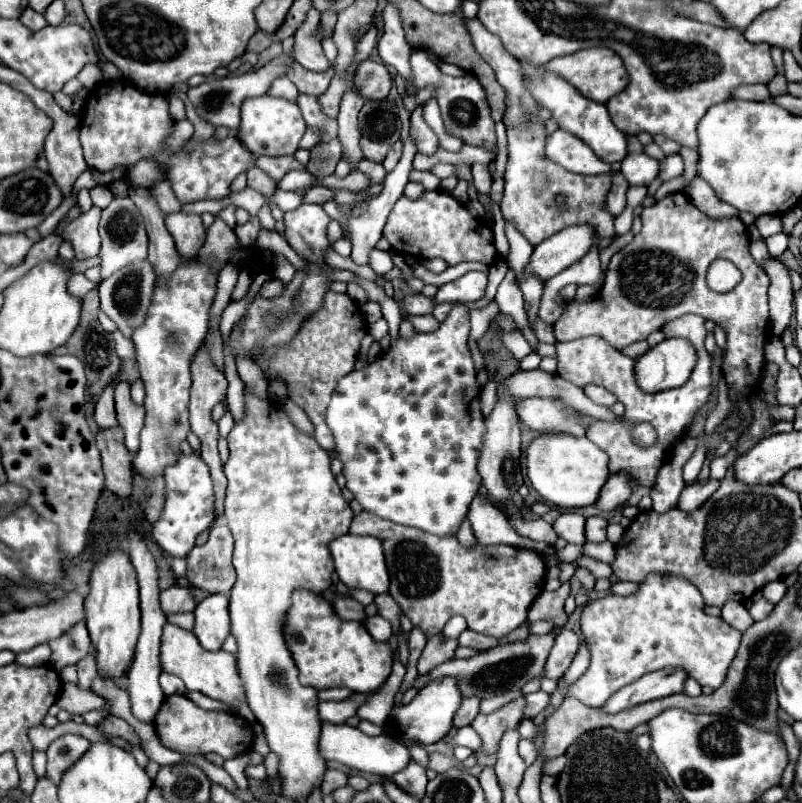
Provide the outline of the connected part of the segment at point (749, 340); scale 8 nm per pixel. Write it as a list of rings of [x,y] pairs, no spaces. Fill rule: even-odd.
[[[672,194],[662,200],[658,200],[654,206],[642,210],[642,230],[634,236],[634,240],[618,250],[606,272],[606,280],[600,288],[600,292],[590,302],[566,302],[564,314],[554,322],[554,336],[558,342],[578,340],[584,336],[600,336],[614,348],[624,348],[632,342],[646,340],[652,332],[660,330],[666,322],[676,320],[684,314],[700,314],[706,320],[716,322],[720,328],[724,328],[728,346],[726,346],[726,358],[724,358],[724,374],[728,380],[728,386],[736,388],[738,394],[742,394],[746,388],[750,392],[758,388],[760,370],[764,366],[764,342],[768,340],[768,276],[766,272],[754,262],[750,250],[750,234],[748,228],[740,218],[728,218],[728,220],[712,220],[704,216],[686,194]],[[716,258],[726,258],[742,272],[742,282],[730,290],[730,292],[714,292],[706,284],[706,270]]]

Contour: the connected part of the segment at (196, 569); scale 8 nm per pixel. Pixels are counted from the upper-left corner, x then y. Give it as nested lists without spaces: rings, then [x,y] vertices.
[[[224,522],[210,528],[210,538],[204,546],[196,546],[188,554],[186,578],[190,586],[208,590],[212,594],[228,594],[234,586],[232,566],[234,538]]]

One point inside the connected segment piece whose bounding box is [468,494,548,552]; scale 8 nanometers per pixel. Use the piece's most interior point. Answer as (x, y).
(490, 527)

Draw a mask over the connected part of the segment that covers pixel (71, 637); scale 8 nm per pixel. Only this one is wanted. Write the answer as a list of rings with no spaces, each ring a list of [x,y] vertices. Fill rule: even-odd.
[[[84,620],[76,622],[76,626],[72,626],[72,630],[68,630],[68,634],[62,634],[60,638],[54,638],[48,644],[52,648],[50,666],[54,670],[60,670],[62,666],[68,666],[68,664],[78,664],[88,654],[94,654],[92,640],[88,636]]]

